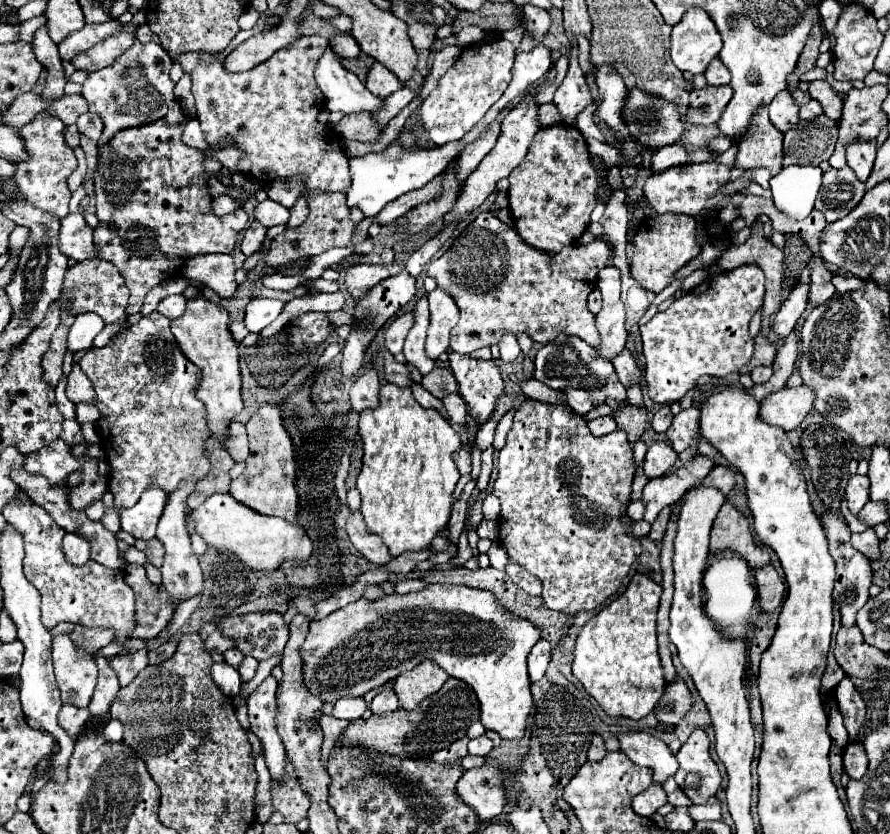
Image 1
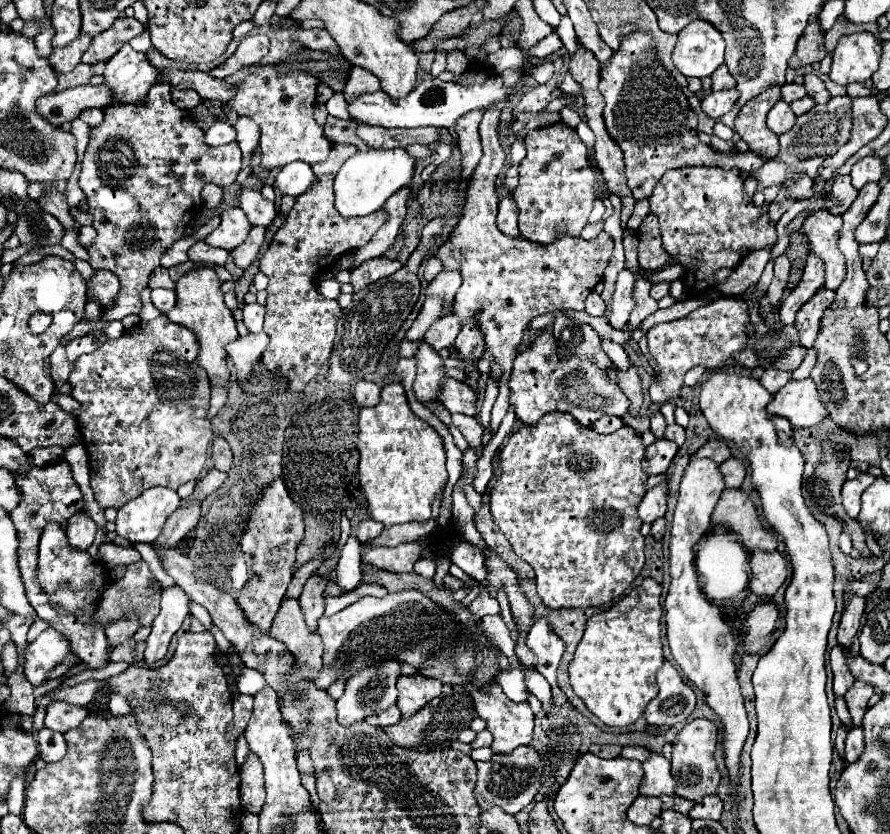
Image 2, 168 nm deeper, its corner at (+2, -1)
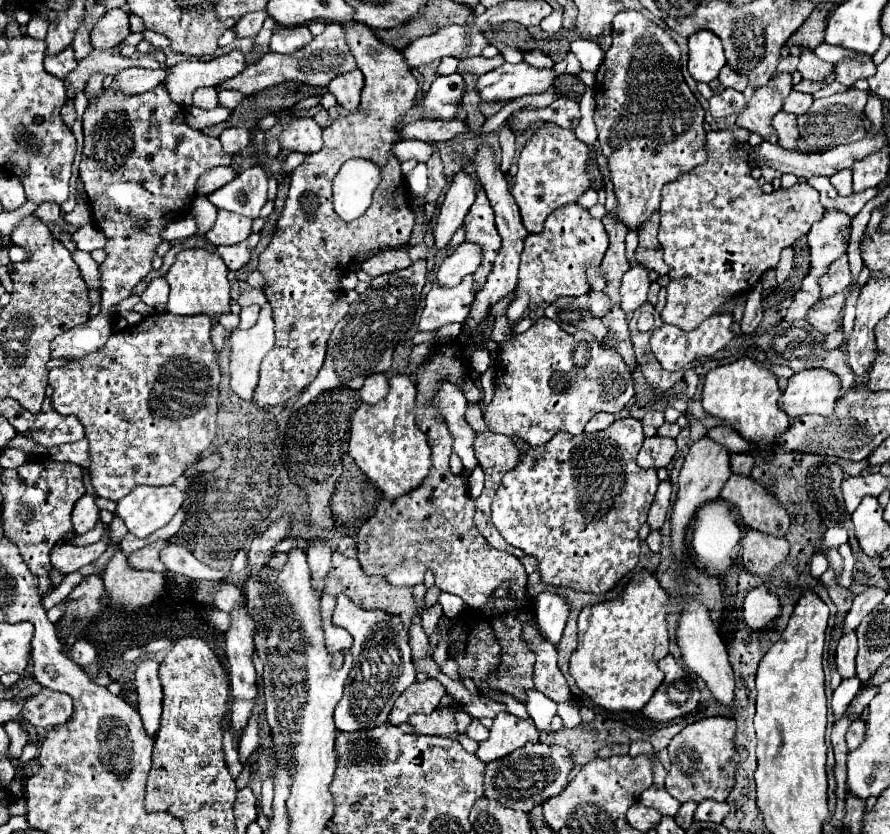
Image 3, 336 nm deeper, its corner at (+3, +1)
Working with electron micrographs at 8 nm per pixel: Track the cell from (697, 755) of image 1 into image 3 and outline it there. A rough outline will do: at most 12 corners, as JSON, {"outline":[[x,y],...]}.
{"outline":[[735,720],[685,726],[669,744],[667,792],[727,800]]}

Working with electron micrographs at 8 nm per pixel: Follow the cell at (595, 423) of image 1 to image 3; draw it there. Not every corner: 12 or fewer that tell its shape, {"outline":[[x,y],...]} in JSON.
{"outline":[[595,414],[585,432],[605,430],[615,422],[611,414]]}

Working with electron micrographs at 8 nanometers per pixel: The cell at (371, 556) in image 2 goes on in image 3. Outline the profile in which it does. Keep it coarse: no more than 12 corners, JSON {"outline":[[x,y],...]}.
{"outline":[[409,560],[387,580],[413,588],[425,580],[425,564]]}

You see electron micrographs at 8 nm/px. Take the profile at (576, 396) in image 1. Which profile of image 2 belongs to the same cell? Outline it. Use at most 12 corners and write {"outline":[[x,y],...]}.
{"outline":[[550,330],[516,356],[510,404],[534,424],[558,410],[592,426],[630,406],[584,358],[560,360]]}

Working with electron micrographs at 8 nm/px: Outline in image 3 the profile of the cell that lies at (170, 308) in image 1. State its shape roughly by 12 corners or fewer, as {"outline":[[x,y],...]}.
{"outline":[[165,278],[147,284],[141,300],[147,306],[167,304],[169,284]]}

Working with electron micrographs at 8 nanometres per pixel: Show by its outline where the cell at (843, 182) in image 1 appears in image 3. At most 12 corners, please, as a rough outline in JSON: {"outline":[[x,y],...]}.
{"outline":[[843,168],[831,176],[831,184],[841,196],[849,196],[851,168]]}

